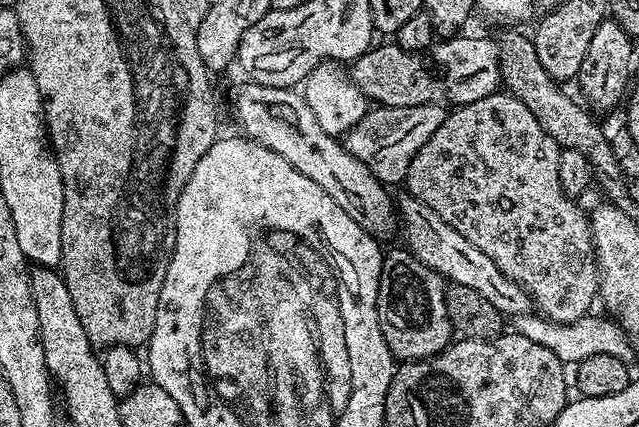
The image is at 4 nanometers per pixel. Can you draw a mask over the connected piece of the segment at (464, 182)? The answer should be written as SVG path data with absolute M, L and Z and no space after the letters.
M497 93L490 97L482 97L482 101L457 106L445 114L442 125L434 129L434 137L430 137L430 141L426 141L426 145L422 145L418 153L414 153L414 161L410 161L408 170L406 191L412 198L434 209L434 213L438 213L438 217L442 217L442 221L446 221L450 229L458 229L458 233L462 233L462 237L466 237L470 245L482 249L482 253L486 253L486 257L490 257L490 261L494 261L494 265L498 265L498 269L502 269L502 273L506 273L508 279L514 280L519 287L528 292L531 302L537 307L535 310L541 316L550 322L572 323L593 310L592 302L597 302L600 289L600 271L596 268L596 257L592 249L592 225L589 216L576 204L579 202L573 196L564 192L562 183L558 181L558 157L561 150L554 139L538 125L537 118L522 101L507 93Z

